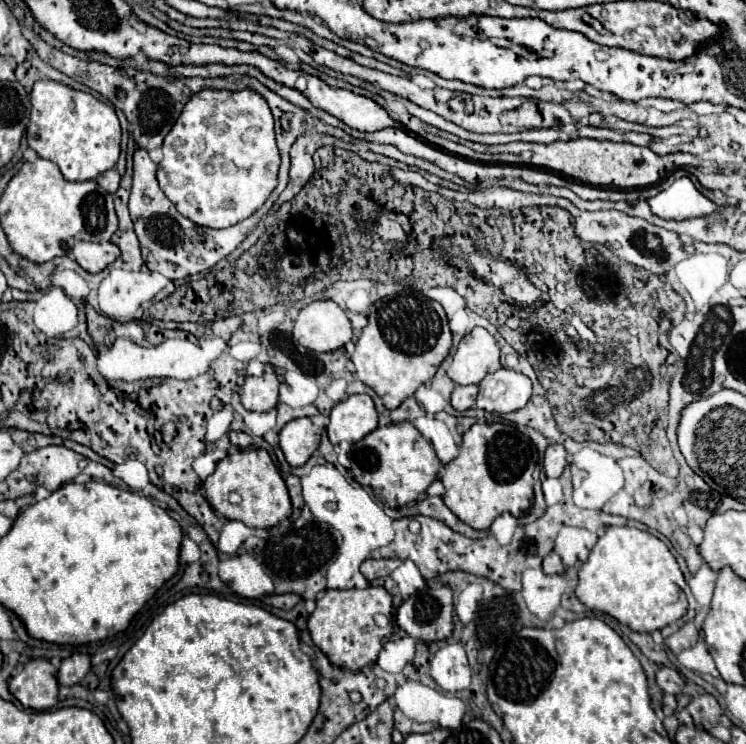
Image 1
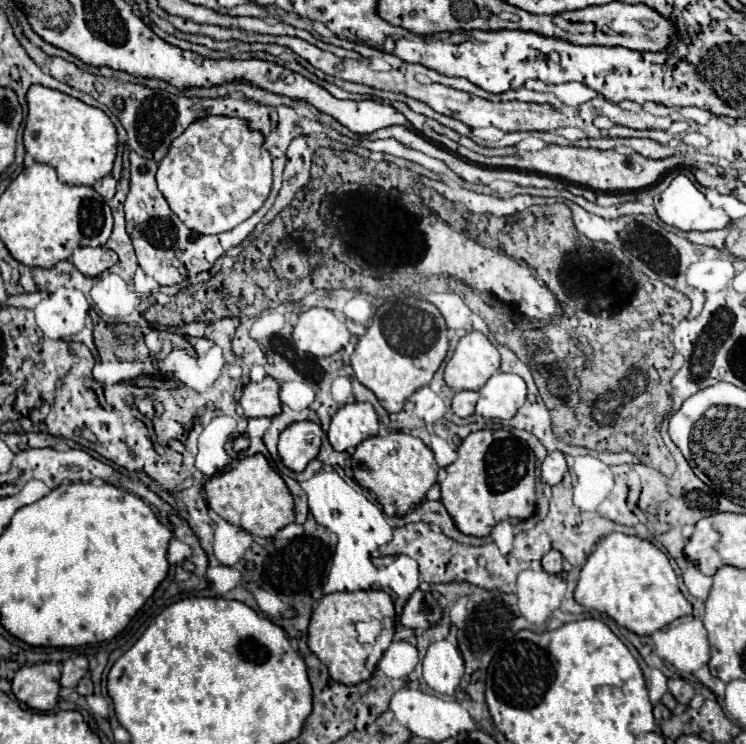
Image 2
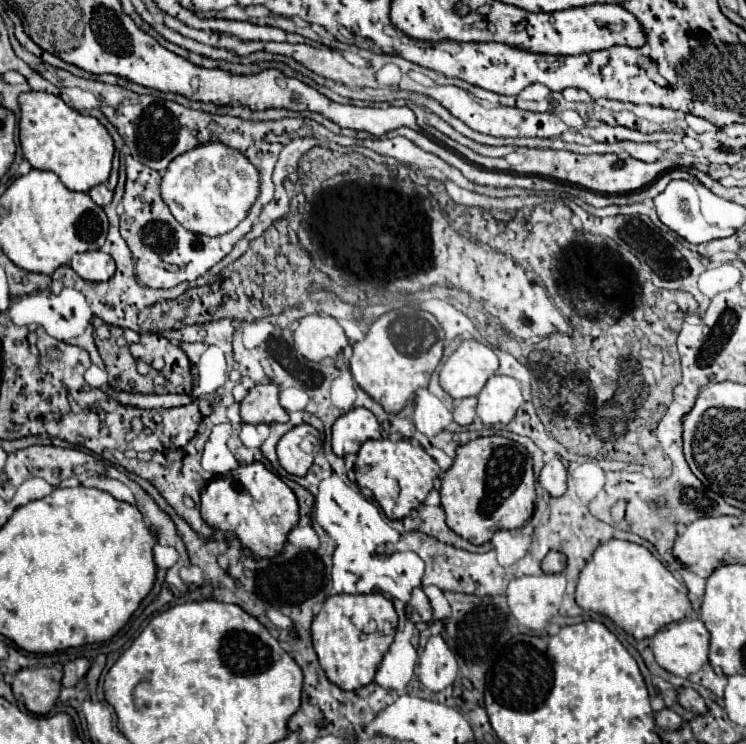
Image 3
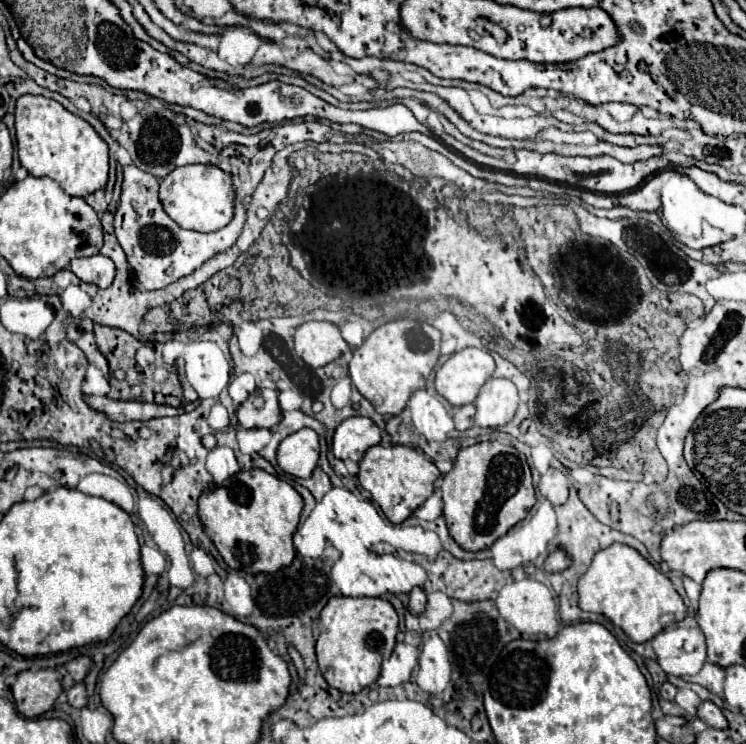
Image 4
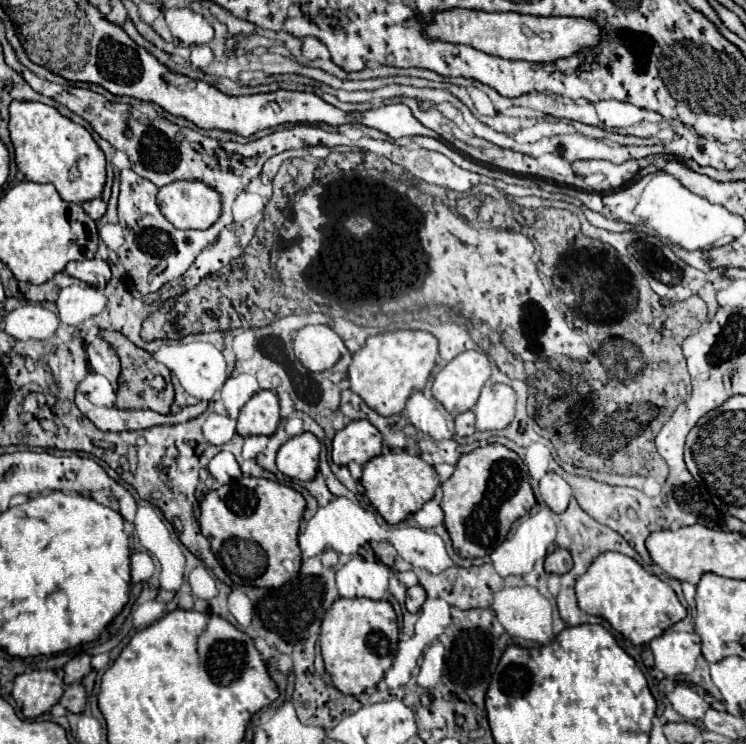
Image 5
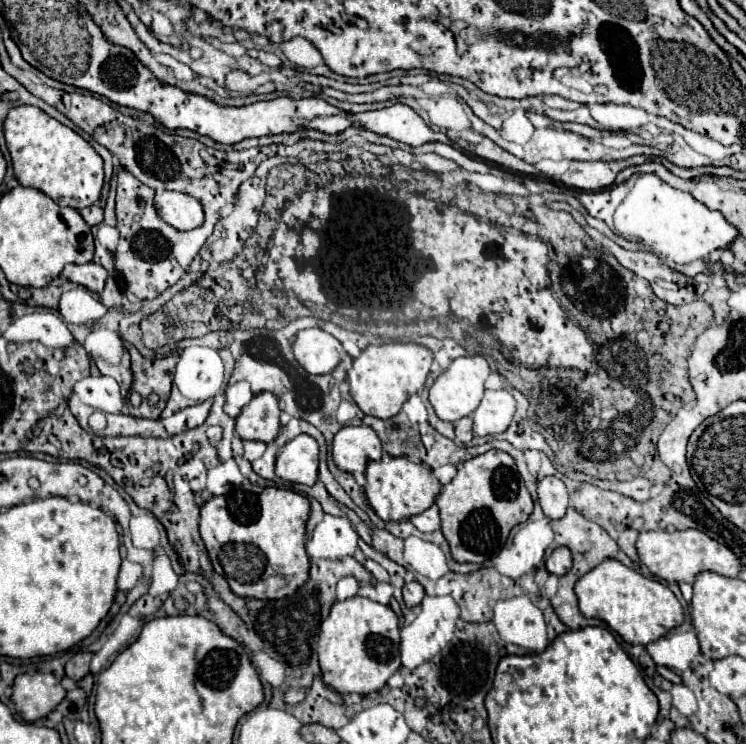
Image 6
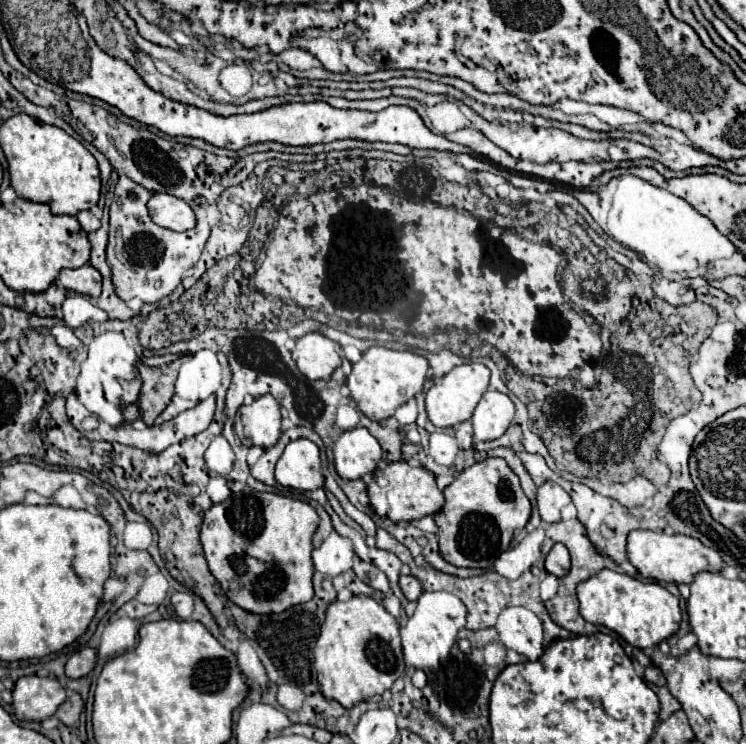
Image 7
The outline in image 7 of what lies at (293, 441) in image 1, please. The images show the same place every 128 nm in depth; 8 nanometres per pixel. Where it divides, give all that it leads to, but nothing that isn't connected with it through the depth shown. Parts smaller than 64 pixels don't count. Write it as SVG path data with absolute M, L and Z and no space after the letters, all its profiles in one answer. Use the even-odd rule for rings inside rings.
M298 438L284 448L276 464L276 480L296 490L316 490L324 486L320 474L320 450L312 440Z

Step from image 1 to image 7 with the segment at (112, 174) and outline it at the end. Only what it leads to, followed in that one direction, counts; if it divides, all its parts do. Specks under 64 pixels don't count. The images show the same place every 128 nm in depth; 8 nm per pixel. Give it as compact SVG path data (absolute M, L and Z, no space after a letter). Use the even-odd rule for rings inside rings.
M84 210L84 212L78 212L76 214L80 226L86 230L86 232L92 232L92 230L98 230L100 228L100 220L90 212L90 210Z

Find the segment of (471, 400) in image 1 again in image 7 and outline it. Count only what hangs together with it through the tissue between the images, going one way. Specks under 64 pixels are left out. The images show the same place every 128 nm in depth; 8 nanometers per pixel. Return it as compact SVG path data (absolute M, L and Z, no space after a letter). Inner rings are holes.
M466 420L466 422L460 422L458 426L454 426L456 430L456 440L458 440L458 446L468 450L474 446L474 440L472 440L472 424Z

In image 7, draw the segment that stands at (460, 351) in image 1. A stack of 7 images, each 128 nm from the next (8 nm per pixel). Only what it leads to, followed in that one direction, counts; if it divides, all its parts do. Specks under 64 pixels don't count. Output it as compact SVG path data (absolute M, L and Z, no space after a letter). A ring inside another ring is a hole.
M464 362L460 366L454 366L448 374L438 378L434 386L426 392L426 412L432 424L438 428L446 428L470 420L482 394L488 390L488 382L490 382L490 370L482 362Z

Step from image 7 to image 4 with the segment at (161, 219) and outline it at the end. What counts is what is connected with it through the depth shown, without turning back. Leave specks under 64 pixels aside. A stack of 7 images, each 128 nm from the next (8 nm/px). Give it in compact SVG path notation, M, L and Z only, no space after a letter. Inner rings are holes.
M188 164L174 168L160 184L160 202L166 214L182 228L196 232L216 232L234 218L236 192L232 174L216 164Z

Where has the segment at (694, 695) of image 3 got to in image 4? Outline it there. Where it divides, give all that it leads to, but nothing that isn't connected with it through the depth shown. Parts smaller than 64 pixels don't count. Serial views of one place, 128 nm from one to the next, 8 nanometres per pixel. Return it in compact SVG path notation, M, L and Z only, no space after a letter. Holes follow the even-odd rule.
M708 700L706 702L700 702L700 706L696 710L696 716L702 722L706 722L708 726L712 726L712 728L724 728L724 724L726 724L726 718L720 712L720 708L714 702L708 702Z

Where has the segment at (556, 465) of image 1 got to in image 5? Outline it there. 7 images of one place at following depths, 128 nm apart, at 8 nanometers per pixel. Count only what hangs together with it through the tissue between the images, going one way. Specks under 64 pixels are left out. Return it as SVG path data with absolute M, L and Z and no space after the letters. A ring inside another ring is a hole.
M548 472L540 480L540 496L544 498L544 502L550 510L564 512L568 508L568 500L572 496L572 490L562 476L558 476L556 472Z

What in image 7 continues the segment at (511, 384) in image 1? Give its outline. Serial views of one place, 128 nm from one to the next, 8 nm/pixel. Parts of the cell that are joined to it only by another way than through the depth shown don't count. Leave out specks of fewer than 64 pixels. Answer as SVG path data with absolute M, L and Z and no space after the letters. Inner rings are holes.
M488 390L472 416L474 440L486 442L500 438L510 426L512 418L514 418L514 402L510 400L510 396L498 390Z

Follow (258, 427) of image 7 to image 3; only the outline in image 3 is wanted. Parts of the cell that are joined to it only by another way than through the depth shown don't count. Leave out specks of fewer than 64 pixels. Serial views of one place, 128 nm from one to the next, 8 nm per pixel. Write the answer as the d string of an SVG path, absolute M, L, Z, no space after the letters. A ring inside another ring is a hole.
M260 382L248 390L244 400L240 402L242 422L250 424L274 424L288 422L286 410L278 402L278 386L274 382Z

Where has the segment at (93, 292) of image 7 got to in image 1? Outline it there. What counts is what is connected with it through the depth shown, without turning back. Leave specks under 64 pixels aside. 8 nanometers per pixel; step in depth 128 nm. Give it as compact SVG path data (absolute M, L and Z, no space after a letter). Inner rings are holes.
M76 242L74 248L76 262L86 272L102 272L108 264L112 264L120 256L120 248L114 242Z

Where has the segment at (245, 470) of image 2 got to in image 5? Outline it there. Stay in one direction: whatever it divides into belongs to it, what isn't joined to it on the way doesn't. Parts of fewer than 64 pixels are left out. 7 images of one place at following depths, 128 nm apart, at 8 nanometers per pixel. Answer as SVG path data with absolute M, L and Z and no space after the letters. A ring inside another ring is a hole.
M242 476L204 496L200 528L234 584L278 588L300 570L298 528L304 508L306 500L294 488L268 478Z

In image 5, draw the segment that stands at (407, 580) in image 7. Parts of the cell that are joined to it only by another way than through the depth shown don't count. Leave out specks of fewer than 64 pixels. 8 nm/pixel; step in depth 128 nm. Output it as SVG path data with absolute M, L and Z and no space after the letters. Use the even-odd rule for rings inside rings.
M422 586L408 588L408 594L406 594L406 610L412 612L412 614L416 614L422 608L424 600L426 600L426 592L424 592Z

